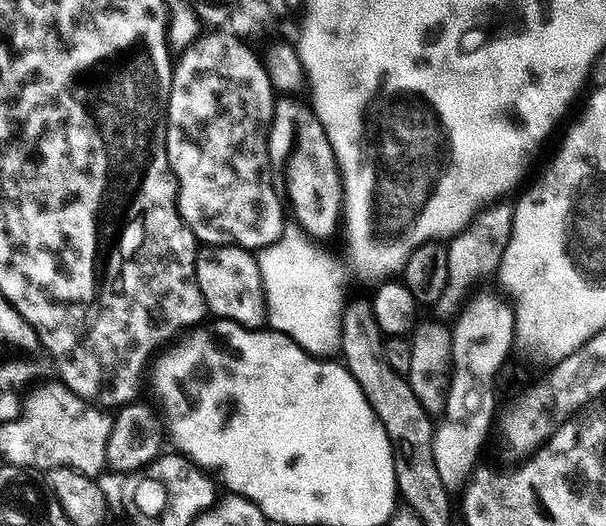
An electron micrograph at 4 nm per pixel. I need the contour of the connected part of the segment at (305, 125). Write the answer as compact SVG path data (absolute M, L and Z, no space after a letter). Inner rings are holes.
M279 96L275 99L275 115L273 116L273 120L271 121L271 132L269 134L269 156L272 160L278 160L279 158L283 161L283 182L281 178L281 186L285 191L286 201L289 203L289 214L296 218L298 229L302 230L304 234L307 235L308 238L312 240L324 240L323 238L331 238L336 237L337 231L341 226L341 215L343 212L343 181L341 180L341 176L339 175L339 167L335 165L335 157L333 156L333 148L329 144L329 140L327 139L327 133L325 132L325 128L321 124L321 120L317 120L317 116L315 115L314 110L311 109L310 105L306 101L303 102L299 98L295 98L299 96Z

